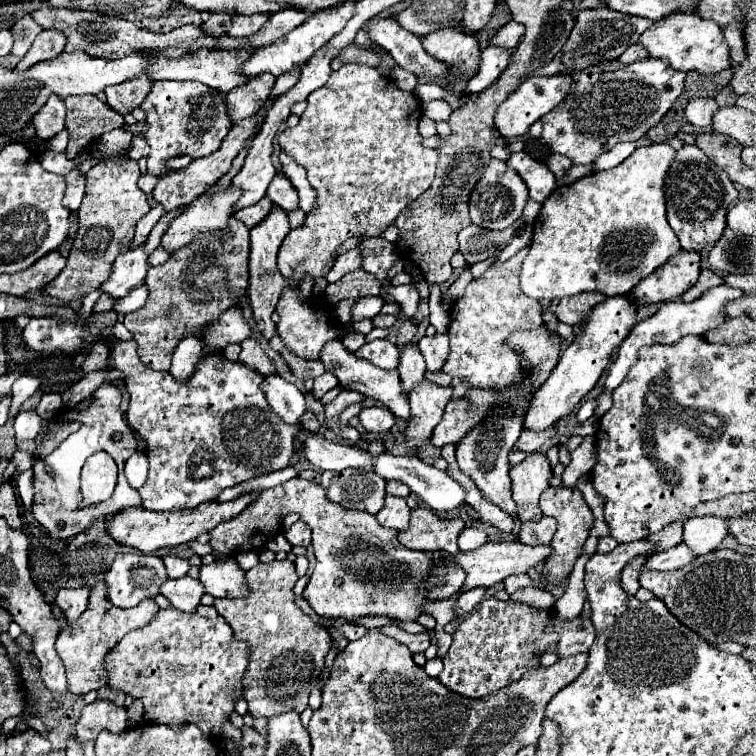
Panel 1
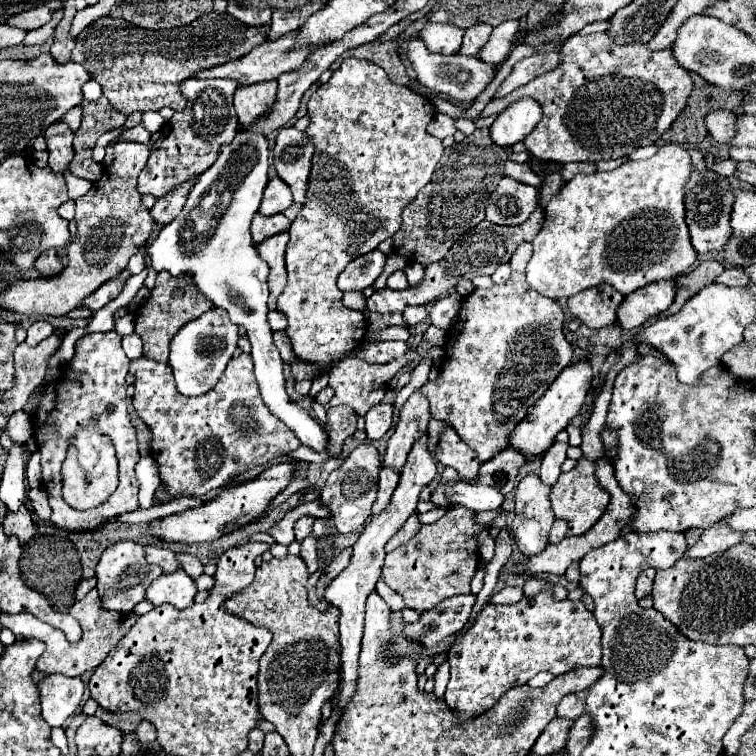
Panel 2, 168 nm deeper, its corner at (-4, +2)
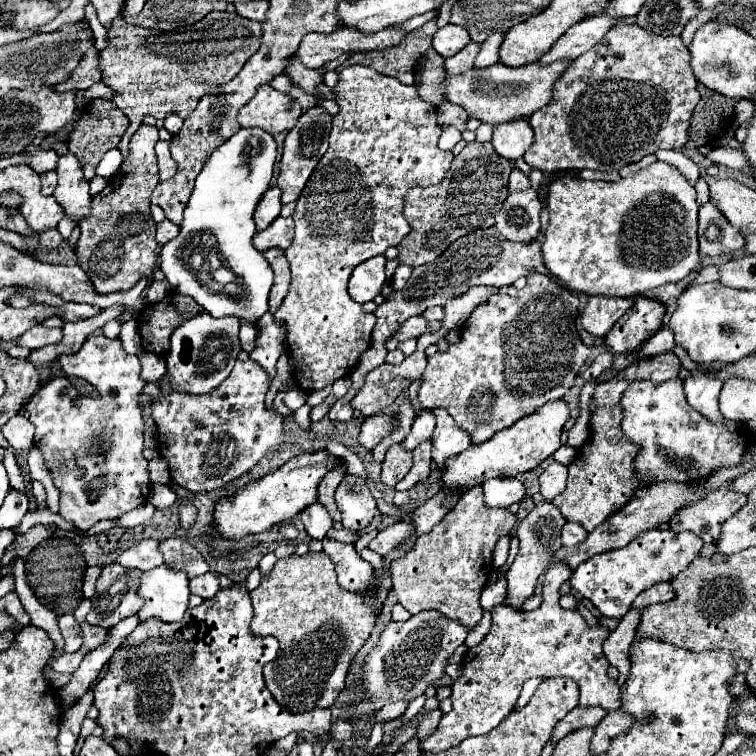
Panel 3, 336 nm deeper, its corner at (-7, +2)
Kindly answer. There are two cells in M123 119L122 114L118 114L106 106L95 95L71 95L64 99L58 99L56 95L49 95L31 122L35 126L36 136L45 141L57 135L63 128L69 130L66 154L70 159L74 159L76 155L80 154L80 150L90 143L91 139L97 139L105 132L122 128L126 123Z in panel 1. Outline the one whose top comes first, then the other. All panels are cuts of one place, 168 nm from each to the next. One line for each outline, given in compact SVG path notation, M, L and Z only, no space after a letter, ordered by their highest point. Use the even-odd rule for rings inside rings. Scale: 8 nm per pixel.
M49 95L47 101L32 118L36 136L47 140L57 135L65 128L66 107L64 99Z
M71 95L64 98L65 128L69 130L66 154L74 159L80 150L105 132L119 129L126 123L123 115L106 106L95 95Z

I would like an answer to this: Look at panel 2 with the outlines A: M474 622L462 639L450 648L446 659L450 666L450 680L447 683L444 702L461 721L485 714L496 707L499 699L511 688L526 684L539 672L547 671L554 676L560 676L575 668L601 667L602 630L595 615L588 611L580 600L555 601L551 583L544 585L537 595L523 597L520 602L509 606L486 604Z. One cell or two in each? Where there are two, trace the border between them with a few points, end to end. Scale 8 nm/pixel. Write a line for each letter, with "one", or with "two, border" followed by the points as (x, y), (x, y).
A: one

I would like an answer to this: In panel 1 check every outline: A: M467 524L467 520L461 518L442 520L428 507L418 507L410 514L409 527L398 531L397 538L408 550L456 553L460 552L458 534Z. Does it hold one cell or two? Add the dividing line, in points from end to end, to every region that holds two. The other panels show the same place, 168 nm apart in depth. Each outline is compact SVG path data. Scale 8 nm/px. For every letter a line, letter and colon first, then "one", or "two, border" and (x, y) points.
A: one

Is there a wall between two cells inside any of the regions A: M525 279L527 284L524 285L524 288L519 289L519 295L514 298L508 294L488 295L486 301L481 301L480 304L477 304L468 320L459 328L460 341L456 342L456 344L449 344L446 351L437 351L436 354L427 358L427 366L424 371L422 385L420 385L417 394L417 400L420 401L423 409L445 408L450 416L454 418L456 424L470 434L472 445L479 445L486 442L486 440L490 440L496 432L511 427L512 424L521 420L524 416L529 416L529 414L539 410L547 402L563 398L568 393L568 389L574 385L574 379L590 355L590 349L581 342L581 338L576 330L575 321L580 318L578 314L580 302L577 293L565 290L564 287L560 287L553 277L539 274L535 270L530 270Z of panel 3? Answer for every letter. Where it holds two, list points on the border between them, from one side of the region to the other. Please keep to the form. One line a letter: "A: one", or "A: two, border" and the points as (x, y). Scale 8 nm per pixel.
A: one

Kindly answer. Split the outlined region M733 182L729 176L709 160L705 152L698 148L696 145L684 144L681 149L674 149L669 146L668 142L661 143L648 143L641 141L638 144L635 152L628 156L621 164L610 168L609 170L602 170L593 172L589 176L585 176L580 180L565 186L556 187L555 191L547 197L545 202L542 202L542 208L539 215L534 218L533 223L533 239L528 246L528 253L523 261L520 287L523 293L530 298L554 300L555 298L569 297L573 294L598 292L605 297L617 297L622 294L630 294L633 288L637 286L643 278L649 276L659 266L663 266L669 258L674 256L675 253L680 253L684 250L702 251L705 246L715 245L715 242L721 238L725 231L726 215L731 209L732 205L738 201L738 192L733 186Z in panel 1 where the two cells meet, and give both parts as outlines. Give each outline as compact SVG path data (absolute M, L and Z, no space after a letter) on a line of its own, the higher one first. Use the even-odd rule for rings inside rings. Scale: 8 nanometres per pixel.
M641 141L635 152L621 164L593 172L580 180L555 191L542 202L539 215L534 218L533 239L523 261L520 287L530 298L554 300L573 294L598 292L605 297L630 294L643 278L663 266L675 253L680 253L679 239L666 218L664 178L676 157L676 149L668 142Z
M684 144L681 149L676 149L676 157L673 158L672 165L669 165L668 173L664 178L664 194L667 223L676 232L682 249L702 251L705 246L715 245L715 242L721 238L725 231L726 215L732 205L739 200L733 184L724 170L711 162L701 148Z

